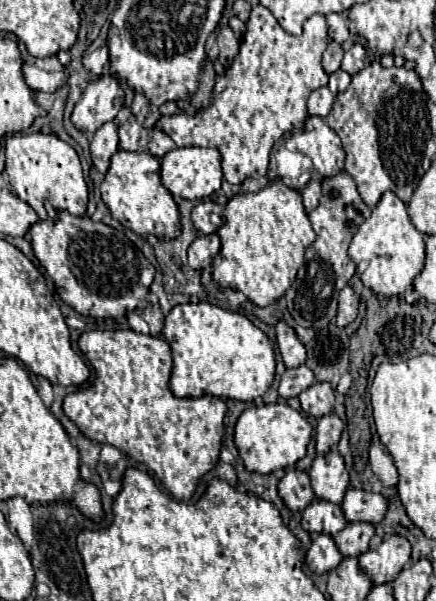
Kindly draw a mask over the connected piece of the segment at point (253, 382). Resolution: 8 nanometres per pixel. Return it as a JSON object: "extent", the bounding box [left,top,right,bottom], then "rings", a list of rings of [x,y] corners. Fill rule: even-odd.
{"extent":[162,302,274,402],"rings":[[[208,302],[178,304],[166,316],[162,334],[172,348],[174,368],[170,390],[178,398],[212,394],[250,402],[264,396],[274,380],[274,346],[270,338],[240,312],[230,312]]]}

